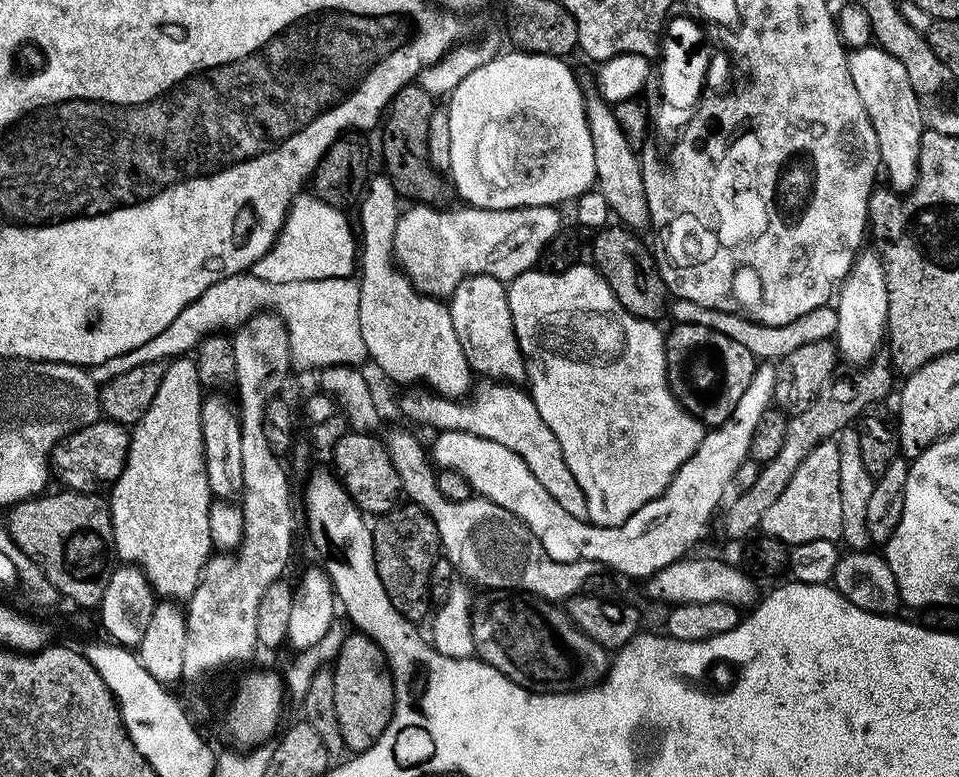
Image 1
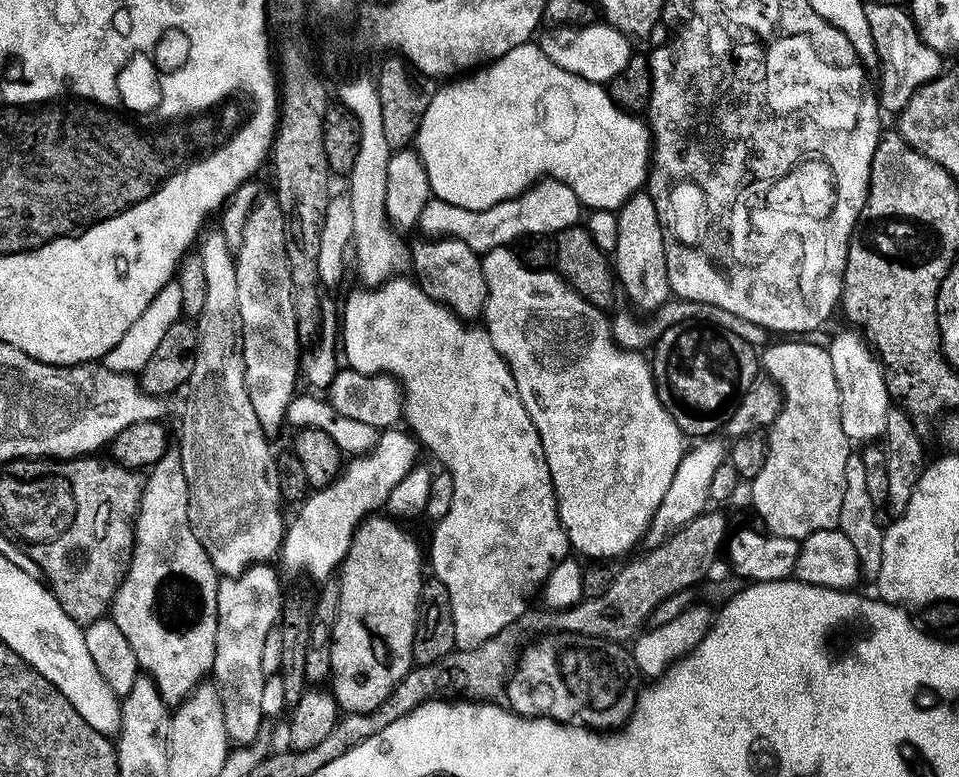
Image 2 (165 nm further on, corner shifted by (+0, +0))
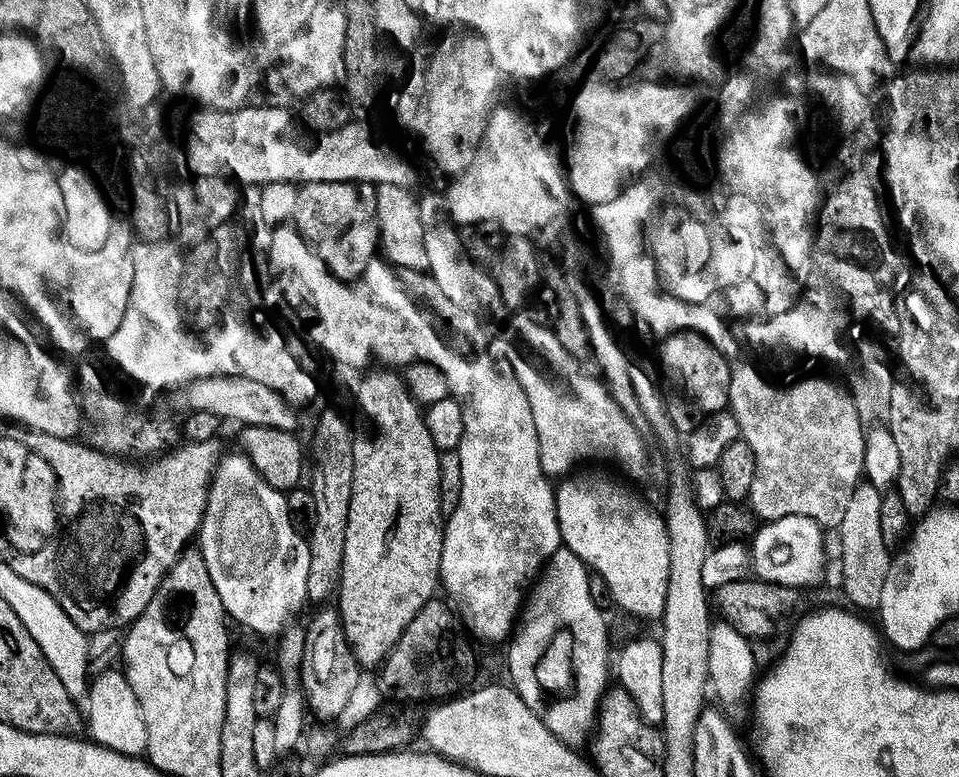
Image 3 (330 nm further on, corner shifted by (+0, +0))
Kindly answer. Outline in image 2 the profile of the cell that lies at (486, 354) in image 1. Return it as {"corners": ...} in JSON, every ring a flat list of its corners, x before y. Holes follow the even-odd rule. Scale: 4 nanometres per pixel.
{"corners":[[420,238,410,248,410,268,415,279,434,299,445,304,461,320,472,322,483,313,488,297,488,287,484,277,484,265,481,257,466,242,455,238]]}

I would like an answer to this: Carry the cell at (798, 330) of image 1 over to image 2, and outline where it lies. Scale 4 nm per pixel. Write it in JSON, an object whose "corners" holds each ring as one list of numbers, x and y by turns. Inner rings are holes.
{"corners":[[669,298,647,317,649,320,646,322,632,320,633,311,628,310,622,311,622,308,618,308,611,313,609,332,612,333,612,338,617,345,629,351,640,352,646,346,651,347,663,332,670,330,670,326,678,326,685,322,716,324,720,328,730,330,730,334,738,334,738,338,742,338,746,343,753,346,767,345,770,340,770,333,767,328,758,326,746,318,738,318,738,314,730,314,730,310,722,310,722,306,714,306,713,304,699,304,693,300]]}

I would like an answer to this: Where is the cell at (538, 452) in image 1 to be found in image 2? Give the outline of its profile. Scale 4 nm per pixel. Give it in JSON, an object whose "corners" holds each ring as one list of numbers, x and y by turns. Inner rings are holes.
{"corners":[[388,278,383,282,372,286,360,286,357,292,352,292,342,302,342,356,346,359,347,367,355,372,383,372,386,376,392,376,400,381,400,387,404,389,404,415,405,421,409,420,409,427,414,431,414,436,421,445,424,444,441,460,443,471,448,472,454,478,454,499,447,512,446,518,435,521,432,532,432,560,430,556,430,568,434,571,435,579,441,580,450,594,450,606,454,614,454,634,456,635,456,648,476,648,482,642,494,638,503,628,511,628,517,623,516,619,528,608,528,599,541,591,542,585,548,579,550,570,558,561,569,555,570,545,568,535,564,533,564,527,560,521,560,515,556,509,556,495,548,468,544,465,542,442,538,438,538,430,526,414,526,406,522,406,522,398,516,389,516,383,512,377,512,371,508,369,508,363,498,354,492,341,483,327,473,326,465,322,451,312,445,304,441,304,425,290,415,279,400,280,404,278]]}

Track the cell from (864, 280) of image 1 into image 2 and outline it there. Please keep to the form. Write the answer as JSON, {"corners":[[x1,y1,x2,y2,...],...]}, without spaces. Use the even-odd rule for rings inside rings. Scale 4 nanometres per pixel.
{"corners":[[856,330,836,335,827,345,839,390,839,417,843,433,849,441,872,442,881,439,886,428,887,414,892,409,892,399,885,386,884,370,871,345]]}

